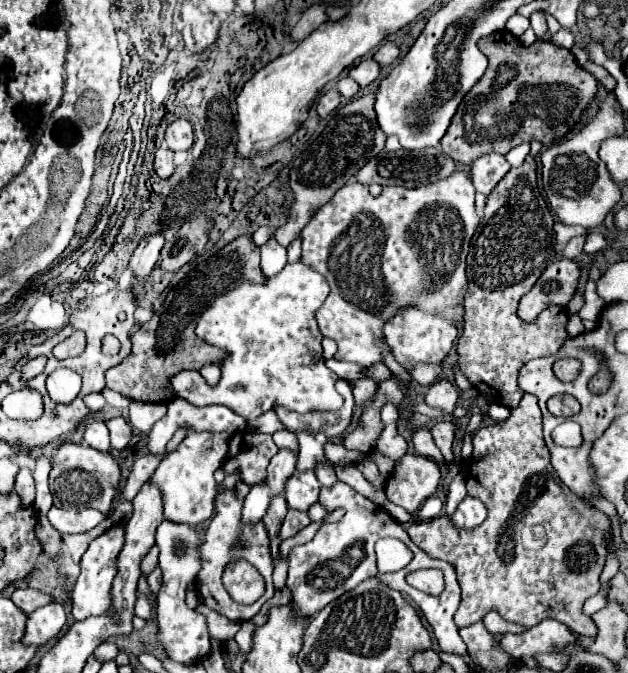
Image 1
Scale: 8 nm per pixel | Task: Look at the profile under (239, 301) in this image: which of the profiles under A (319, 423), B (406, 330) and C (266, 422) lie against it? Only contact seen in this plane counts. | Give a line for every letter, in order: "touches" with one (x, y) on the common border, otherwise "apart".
A: touches (316, 411)
B: apart
C: touches (261, 414)

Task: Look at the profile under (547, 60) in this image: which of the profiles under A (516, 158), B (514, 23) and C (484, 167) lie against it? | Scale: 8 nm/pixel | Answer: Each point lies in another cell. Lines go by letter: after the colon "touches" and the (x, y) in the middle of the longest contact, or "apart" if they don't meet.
A: touches (517, 145)
B: touches (511, 32)
C: touches (486, 154)

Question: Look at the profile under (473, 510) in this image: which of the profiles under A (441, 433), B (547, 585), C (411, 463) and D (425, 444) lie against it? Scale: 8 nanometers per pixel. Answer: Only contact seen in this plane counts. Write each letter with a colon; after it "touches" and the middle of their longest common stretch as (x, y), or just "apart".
A: apart
B: touches (476, 526)
C: apart
D: apart

